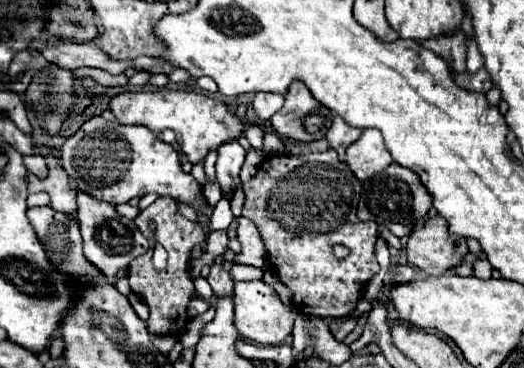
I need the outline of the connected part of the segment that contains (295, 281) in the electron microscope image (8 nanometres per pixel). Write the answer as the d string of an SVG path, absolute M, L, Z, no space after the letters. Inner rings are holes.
M328 148L326 152L310 152L310 154L302 154L302 156L270 156L262 168L256 172L256 176L252 176L248 182L242 184L242 190L246 194L246 202L244 202L244 208L242 208L242 216L246 216L248 220L252 220L256 226L258 226L258 232L260 232L260 238L266 246L266 252L268 252L268 260L270 260L270 268L276 272L278 280L282 284L286 284L290 290L292 290L292 304L294 308L304 314L304 316L320 316L320 318L326 318L326 316L346 316L350 314L354 308L356 308L356 302L362 298L362 290L366 286L366 282L378 274L380 270L380 264L376 262L376 256L374 256L374 244L376 244L376 238L378 238L378 224L376 222L360 222L356 218L356 210L358 210L358 200L360 200L360 194L362 194L362 186L358 182L358 178L352 174L350 166L346 162L340 162L338 160L338 152ZM334 244L344 244L350 248L350 256L348 258L336 258L334 252L332 252L332 246Z

